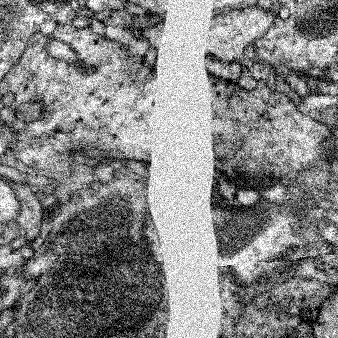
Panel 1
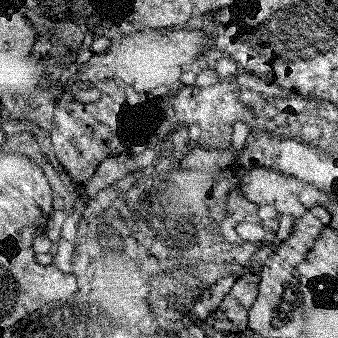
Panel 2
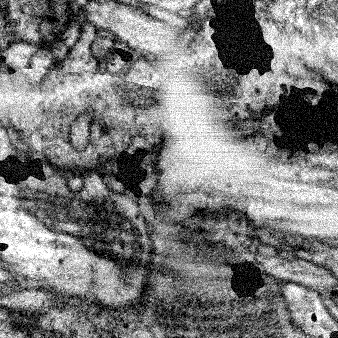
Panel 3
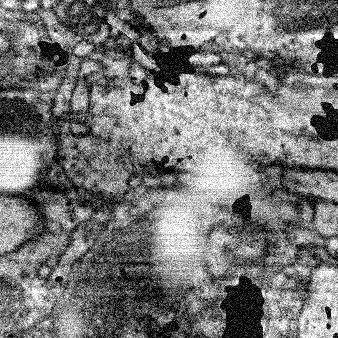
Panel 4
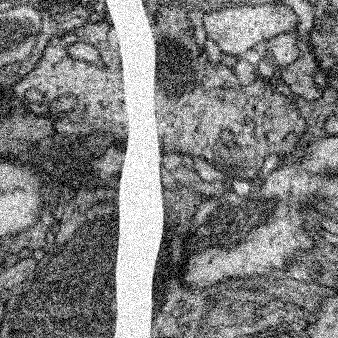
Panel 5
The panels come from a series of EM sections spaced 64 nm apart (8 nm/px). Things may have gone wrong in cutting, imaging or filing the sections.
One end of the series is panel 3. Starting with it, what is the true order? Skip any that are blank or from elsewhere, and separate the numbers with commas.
3, 5, 1, 4, 2

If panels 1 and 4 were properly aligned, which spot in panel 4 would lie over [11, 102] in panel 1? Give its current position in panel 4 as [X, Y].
[67, 116]

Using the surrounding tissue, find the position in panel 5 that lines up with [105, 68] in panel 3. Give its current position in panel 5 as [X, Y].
[275, 72]

